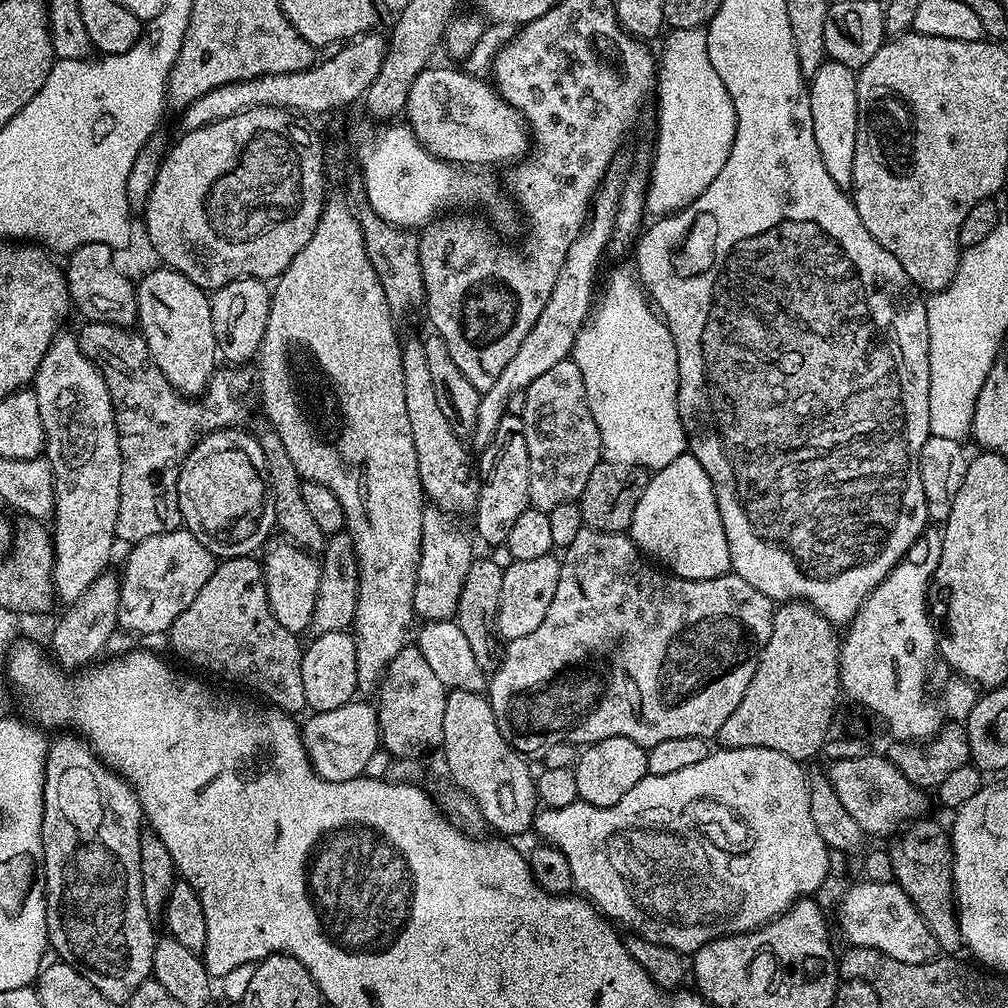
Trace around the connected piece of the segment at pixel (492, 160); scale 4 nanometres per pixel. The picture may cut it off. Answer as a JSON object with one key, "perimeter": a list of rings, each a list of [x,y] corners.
{"perimeter":[[[426,67],[422,74],[418,74],[418,78],[414,78],[414,86],[410,86],[402,113],[418,143],[439,160],[446,160],[457,166],[508,163],[511,165],[513,162],[523,160],[530,151],[530,133],[520,112],[504,101],[487,79],[467,70],[459,72],[456,68],[436,67]]]}

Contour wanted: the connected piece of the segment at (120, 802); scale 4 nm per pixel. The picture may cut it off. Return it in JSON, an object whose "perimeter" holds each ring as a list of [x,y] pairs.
{"perimeter":[[[60,734],[48,746],[48,756],[44,760],[44,813],[42,814],[42,842],[44,843],[44,886],[42,889],[43,903],[47,904],[46,926],[48,927],[48,943],[51,951],[57,952],[63,963],[77,968],[95,988],[107,998],[109,1005],[127,1005],[128,999],[152,976],[154,950],[158,939],[158,932],[152,929],[153,917],[148,915],[146,906],[142,902],[142,874],[140,873],[140,833],[144,811],[140,809],[140,799],[132,789],[131,783],[114,768],[109,768],[95,752],[91,744],[79,734]]]}

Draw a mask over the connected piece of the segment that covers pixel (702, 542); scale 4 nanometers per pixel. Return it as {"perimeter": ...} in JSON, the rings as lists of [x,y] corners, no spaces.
{"perimeter":[[[690,454],[674,458],[670,466],[657,468],[649,475],[646,490],[642,490],[638,506],[634,506],[630,535],[649,561],[684,580],[727,576],[732,567],[714,486],[706,470],[702,470],[702,462]]]}

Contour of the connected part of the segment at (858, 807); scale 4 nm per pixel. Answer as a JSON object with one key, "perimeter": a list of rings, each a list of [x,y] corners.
{"perimeter":[[[869,754],[864,757],[834,760],[827,765],[827,780],[838,794],[846,811],[858,822],[858,826],[869,836],[888,836],[899,833],[909,822],[923,817],[928,800],[921,789],[912,783],[883,755]]]}

